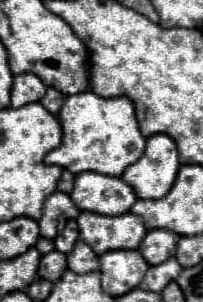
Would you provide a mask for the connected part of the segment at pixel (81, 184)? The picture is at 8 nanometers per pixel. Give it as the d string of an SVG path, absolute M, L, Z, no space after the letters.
M81 172L75 176L71 200L79 206L79 210L117 216L129 212L137 196L121 178L97 172Z

